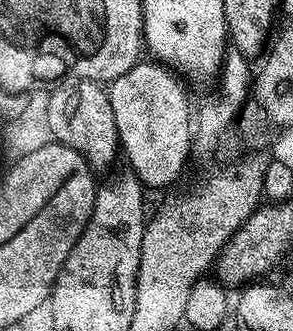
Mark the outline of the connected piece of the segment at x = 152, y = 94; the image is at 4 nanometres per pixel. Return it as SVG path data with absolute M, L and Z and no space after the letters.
M139 61L128 73L109 84L112 113L116 119L119 146L124 157L128 159L129 168L141 180L143 186L166 187L172 184L180 175L182 169L189 162L191 156L191 112L192 103L189 99L181 76L165 64L157 61Z

